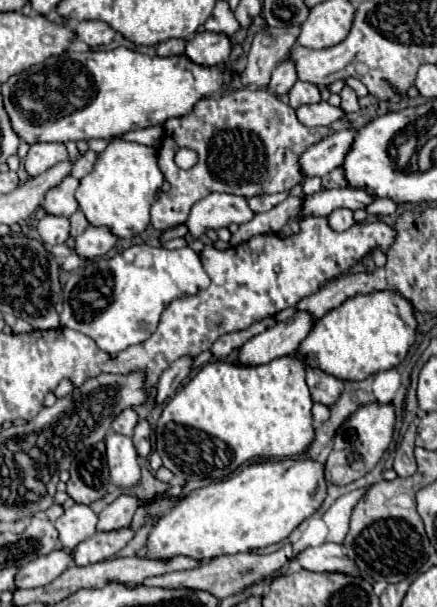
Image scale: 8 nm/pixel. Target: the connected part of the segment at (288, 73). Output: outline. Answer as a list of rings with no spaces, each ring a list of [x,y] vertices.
[[[282,60],[276,66],[276,70],[272,72],[272,80],[268,84],[268,90],[272,90],[276,96],[286,94],[296,80],[298,80],[298,74],[296,74],[294,62],[292,60]]]

